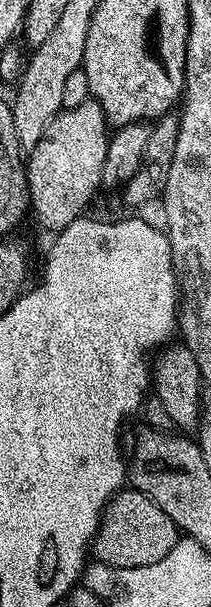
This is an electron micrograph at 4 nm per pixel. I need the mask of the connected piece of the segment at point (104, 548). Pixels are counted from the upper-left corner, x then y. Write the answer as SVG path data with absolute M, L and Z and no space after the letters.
M133 487L123 488L110 502L94 537L92 553L97 560L115 569L145 567L164 559L180 538L180 530L172 519L148 494Z

